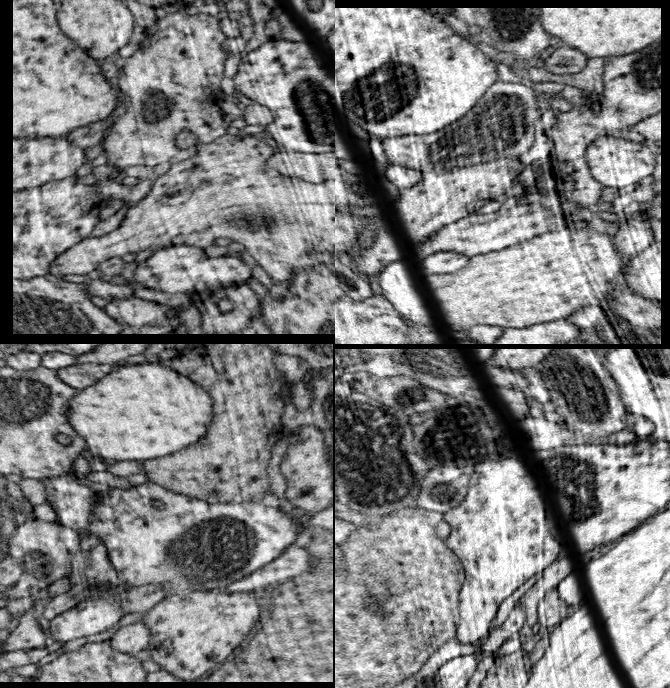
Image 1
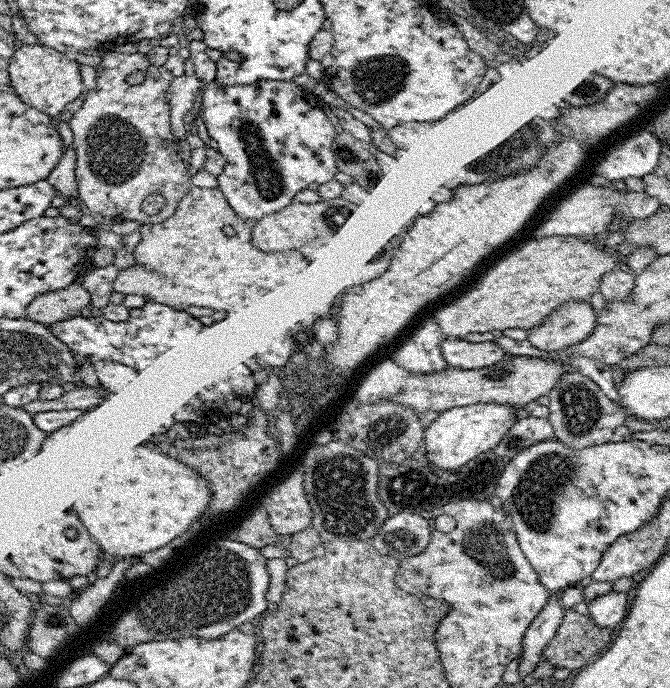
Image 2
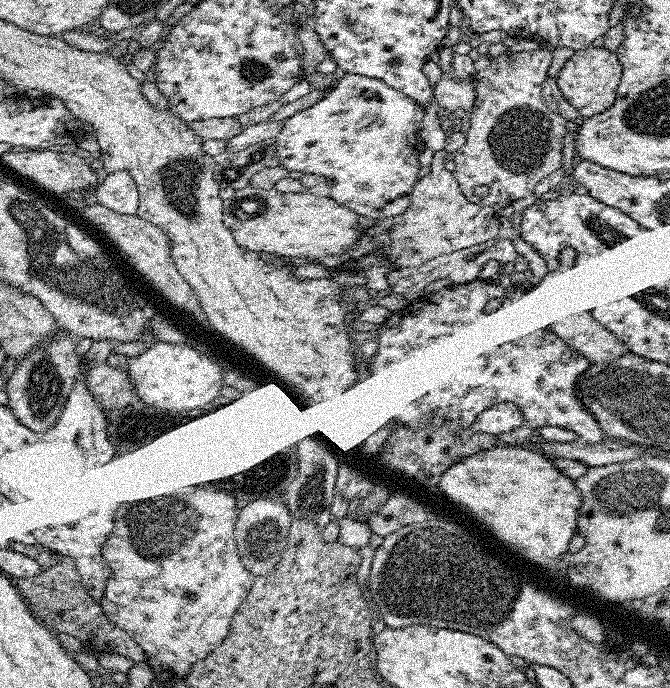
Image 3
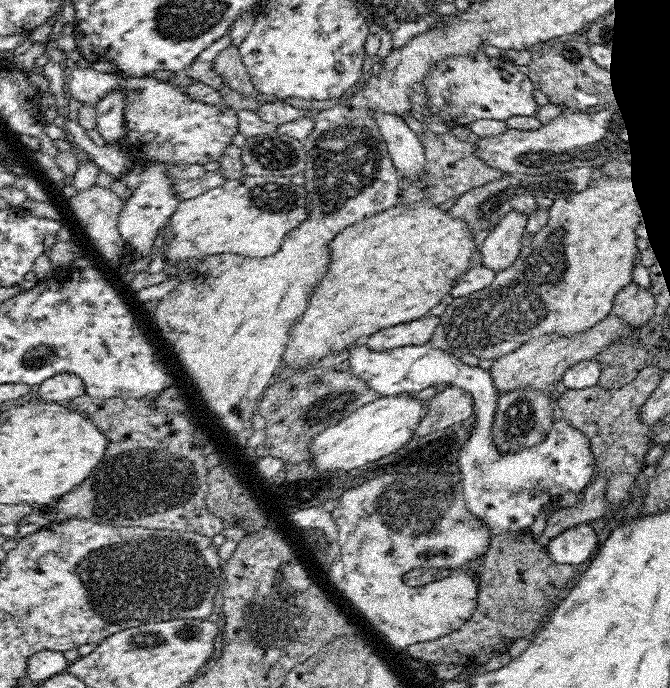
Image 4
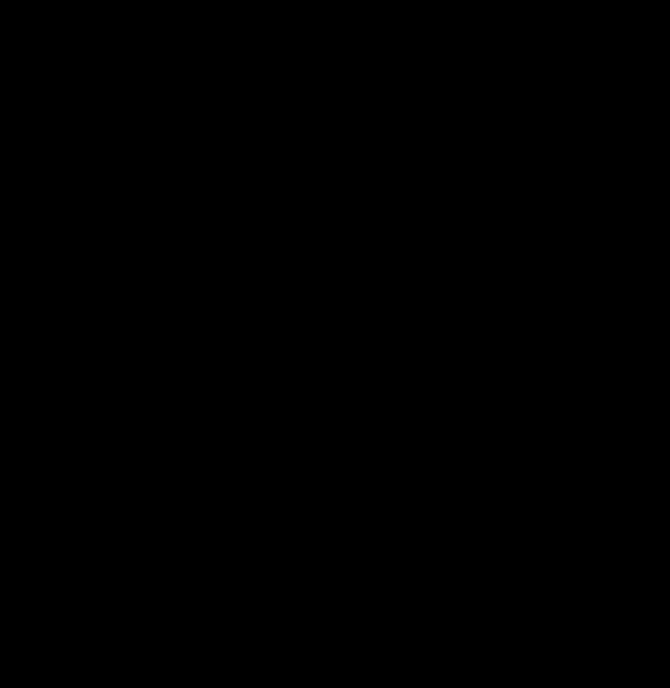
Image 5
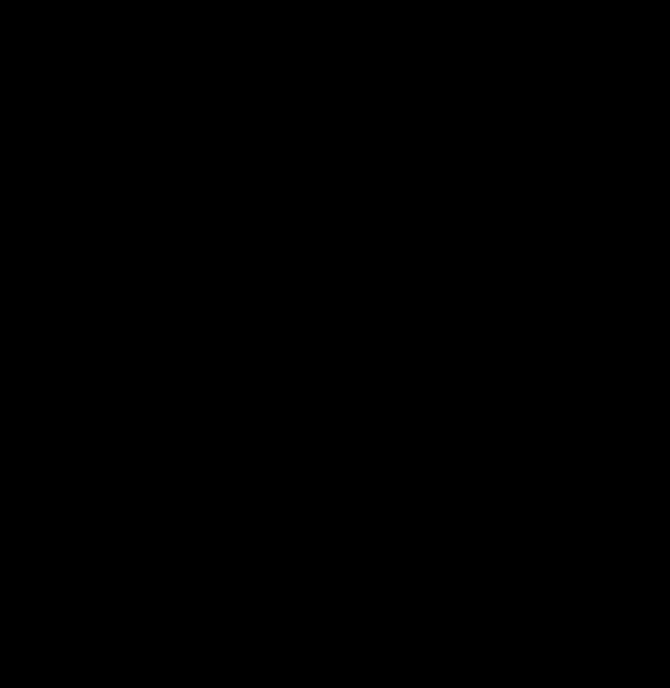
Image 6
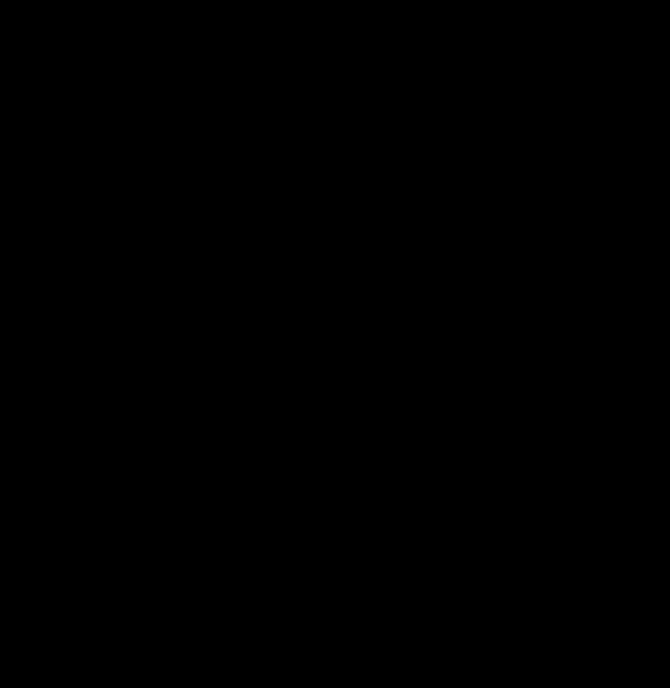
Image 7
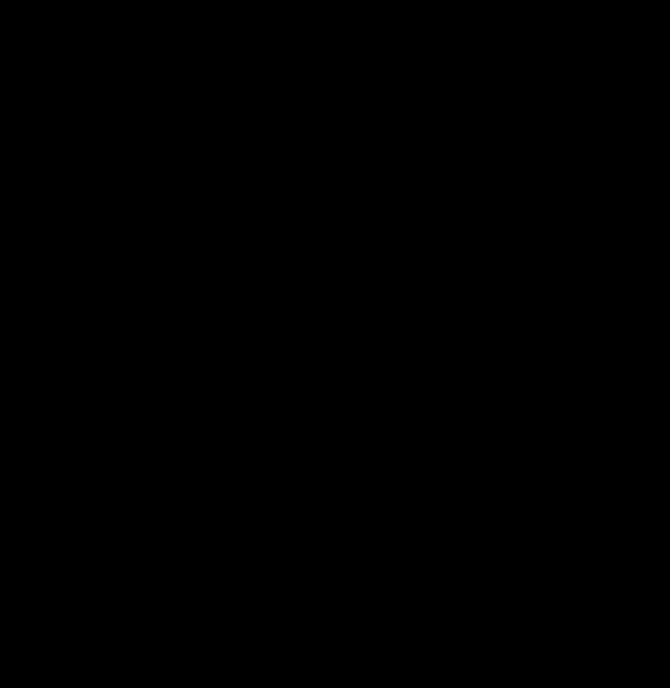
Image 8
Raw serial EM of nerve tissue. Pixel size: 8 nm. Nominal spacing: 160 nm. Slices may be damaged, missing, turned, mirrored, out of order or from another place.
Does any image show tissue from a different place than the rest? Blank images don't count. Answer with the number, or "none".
none

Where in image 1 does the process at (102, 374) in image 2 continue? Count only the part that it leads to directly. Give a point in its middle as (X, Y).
(133, 312)

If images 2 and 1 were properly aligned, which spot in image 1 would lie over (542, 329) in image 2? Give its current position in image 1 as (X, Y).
(518, 329)

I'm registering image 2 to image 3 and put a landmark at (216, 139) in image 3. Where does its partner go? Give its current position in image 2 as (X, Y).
(391, 146)

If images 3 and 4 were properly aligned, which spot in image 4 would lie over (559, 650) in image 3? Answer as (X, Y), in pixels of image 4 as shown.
(51, 629)

